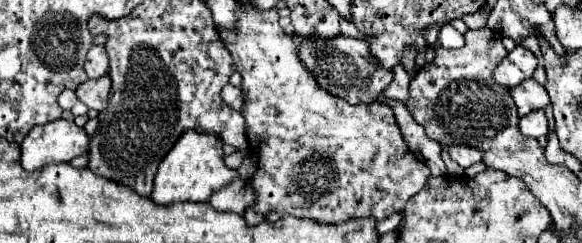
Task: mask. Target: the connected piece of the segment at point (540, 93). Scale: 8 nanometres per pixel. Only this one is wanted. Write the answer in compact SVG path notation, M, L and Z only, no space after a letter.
M534 78L532 80L524 80L524 84L518 84L516 88L510 88L510 94L518 106L518 114L526 116L532 110L544 108L550 98L544 86L540 86Z

